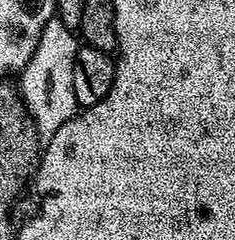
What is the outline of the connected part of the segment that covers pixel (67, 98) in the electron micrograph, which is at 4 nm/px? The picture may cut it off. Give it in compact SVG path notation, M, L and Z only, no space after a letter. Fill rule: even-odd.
M57 17L49 19L47 25L43 25L41 40L31 61L27 61L25 70L20 72L19 94L37 127L38 135L42 137L53 135L59 125L73 118L79 110L75 101L75 84L71 78L78 46L79 39L73 29L63 25Z

